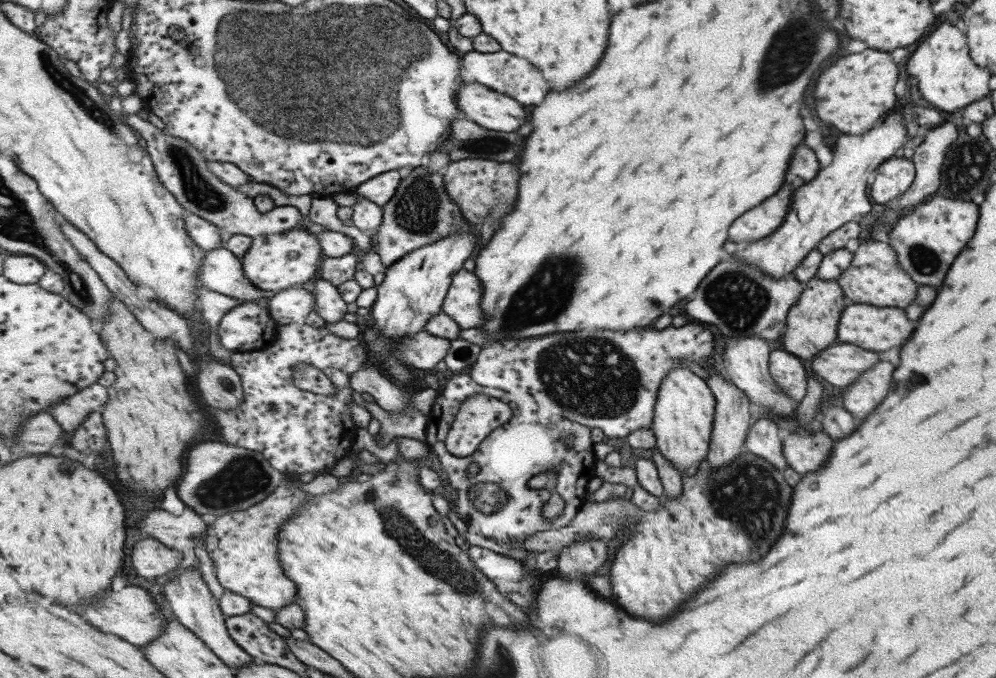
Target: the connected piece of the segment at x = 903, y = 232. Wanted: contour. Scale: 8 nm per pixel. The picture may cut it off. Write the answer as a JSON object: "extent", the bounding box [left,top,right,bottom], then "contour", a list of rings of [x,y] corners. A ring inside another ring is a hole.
{"extent":[887,196,977,286],"contour":[[[933,196],[925,204],[915,206],[909,212],[899,214],[887,236],[890,247],[897,254],[899,266],[917,284],[939,286],[945,270],[971,238],[977,222],[977,206],[971,202],[959,202],[943,196]]]}

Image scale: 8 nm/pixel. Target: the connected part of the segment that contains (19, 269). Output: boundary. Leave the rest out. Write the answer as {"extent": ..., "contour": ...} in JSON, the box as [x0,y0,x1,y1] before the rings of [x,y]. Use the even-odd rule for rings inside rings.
{"extent":[3,254,48,284],"contour":[[[6,254],[3,263],[3,274],[21,284],[38,283],[48,269],[48,266],[31,255]]]}

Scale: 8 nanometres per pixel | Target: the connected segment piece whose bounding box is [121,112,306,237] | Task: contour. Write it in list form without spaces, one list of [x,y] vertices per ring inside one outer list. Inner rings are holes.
[[[121,112],[121,114],[123,114],[127,125],[135,131],[135,136],[141,136],[146,141],[146,149],[154,161],[159,178],[162,180],[162,183],[178,197],[178,201],[184,206],[187,212],[191,211],[193,214],[198,214],[201,218],[209,220],[209,222],[216,224],[219,228],[224,228],[223,230],[228,231],[232,235],[251,235],[252,237],[277,234],[291,230],[291,228],[295,228],[297,224],[301,224],[301,217],[306,218],[301,215],[301,212],[299,212],[295,206],[289,205],[275,206],[271,211],[261,214],[261,212],[257,210],[253,198],[249,198],[247,194],[237,191],[235,187],[221,180],[218,175],[210,169],[206,156],[203,156],[203,153],[195,148],[195,145],[189,144],[189,142],[183,138],[171,136],[166,129],[159,129],[157,126],[153,126],[151,122],[141,118],[138,113],[128,114]]]

